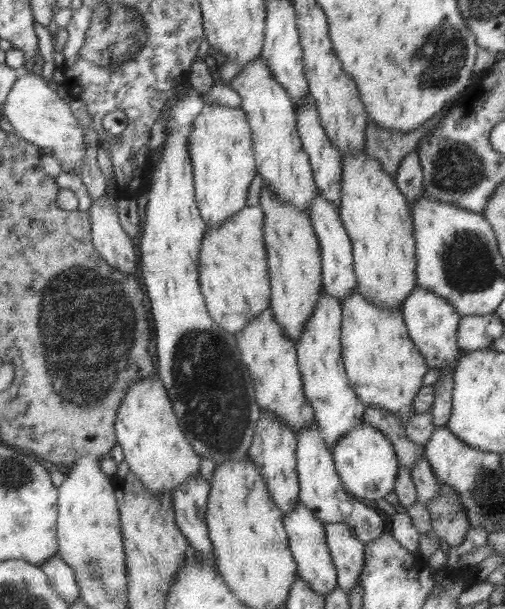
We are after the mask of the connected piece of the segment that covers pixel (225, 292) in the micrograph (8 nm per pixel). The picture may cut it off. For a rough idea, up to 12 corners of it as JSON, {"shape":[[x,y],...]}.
{"shape":[[261,206],[204,232],[199,286],[227,333],[270,306]]}

